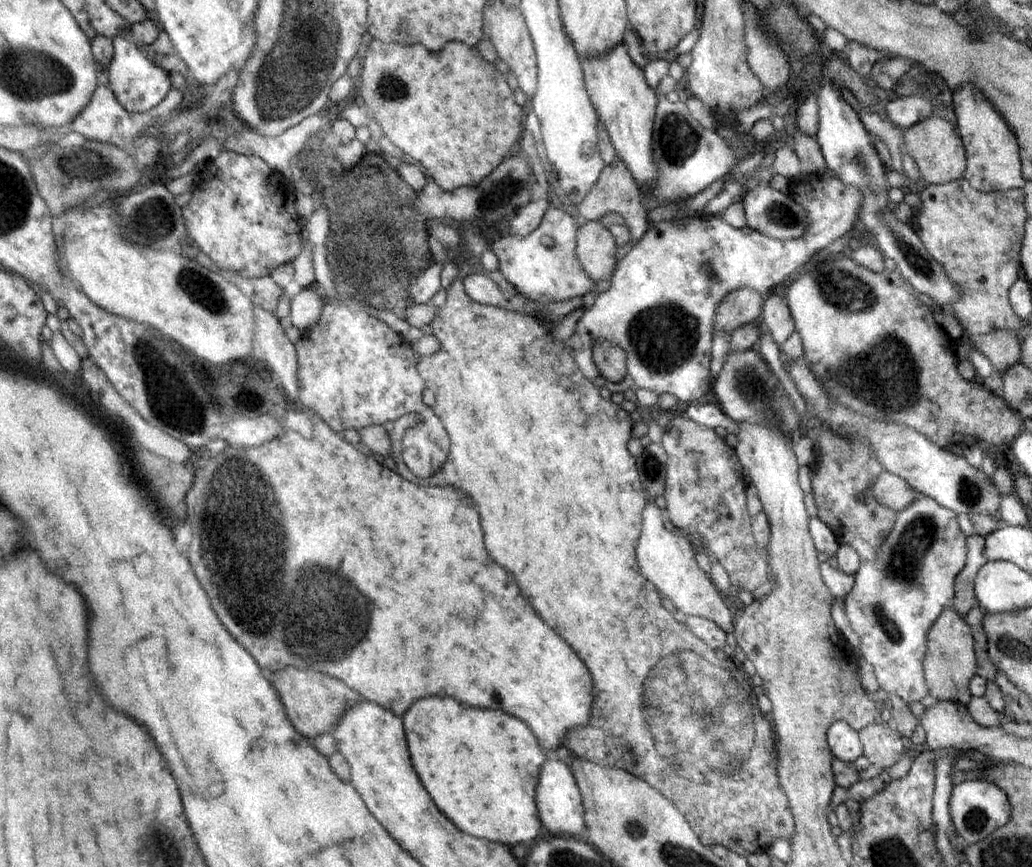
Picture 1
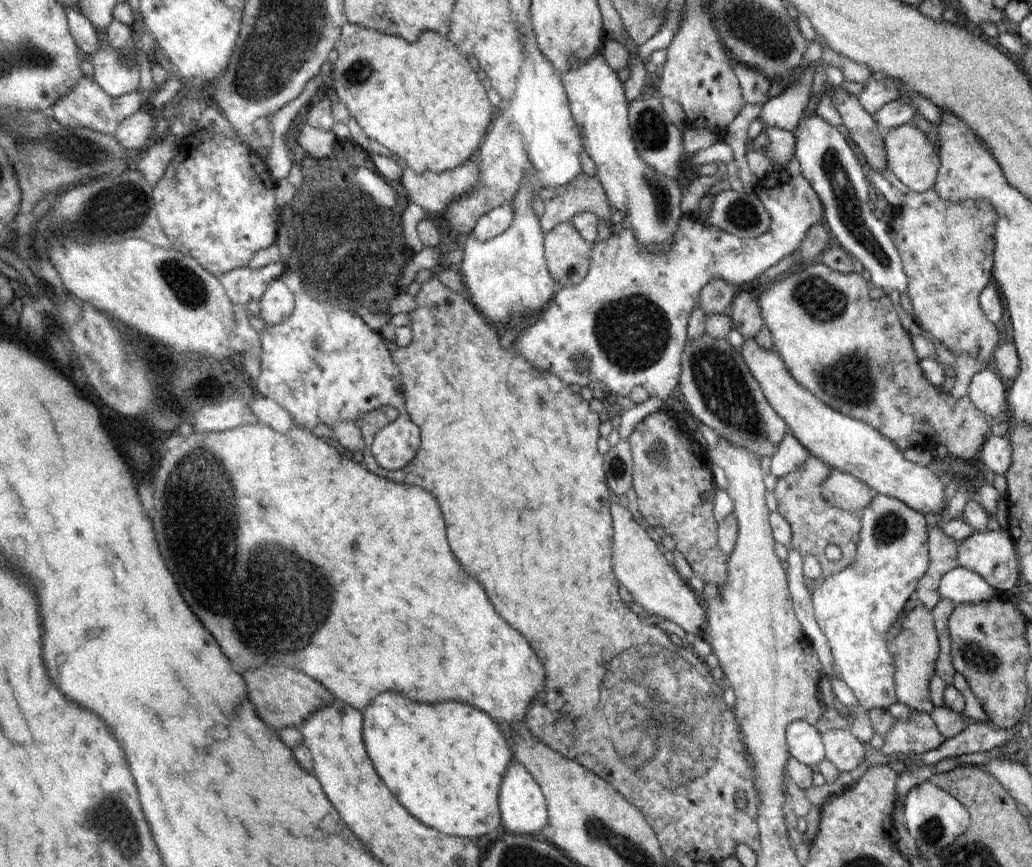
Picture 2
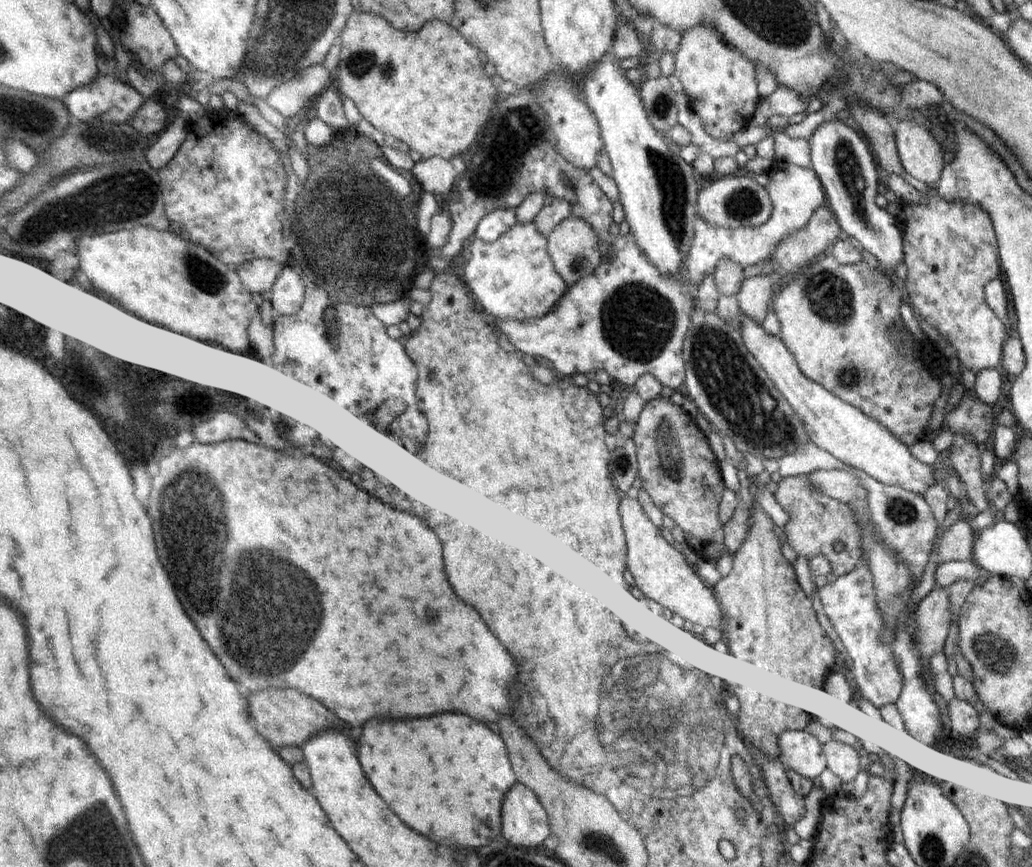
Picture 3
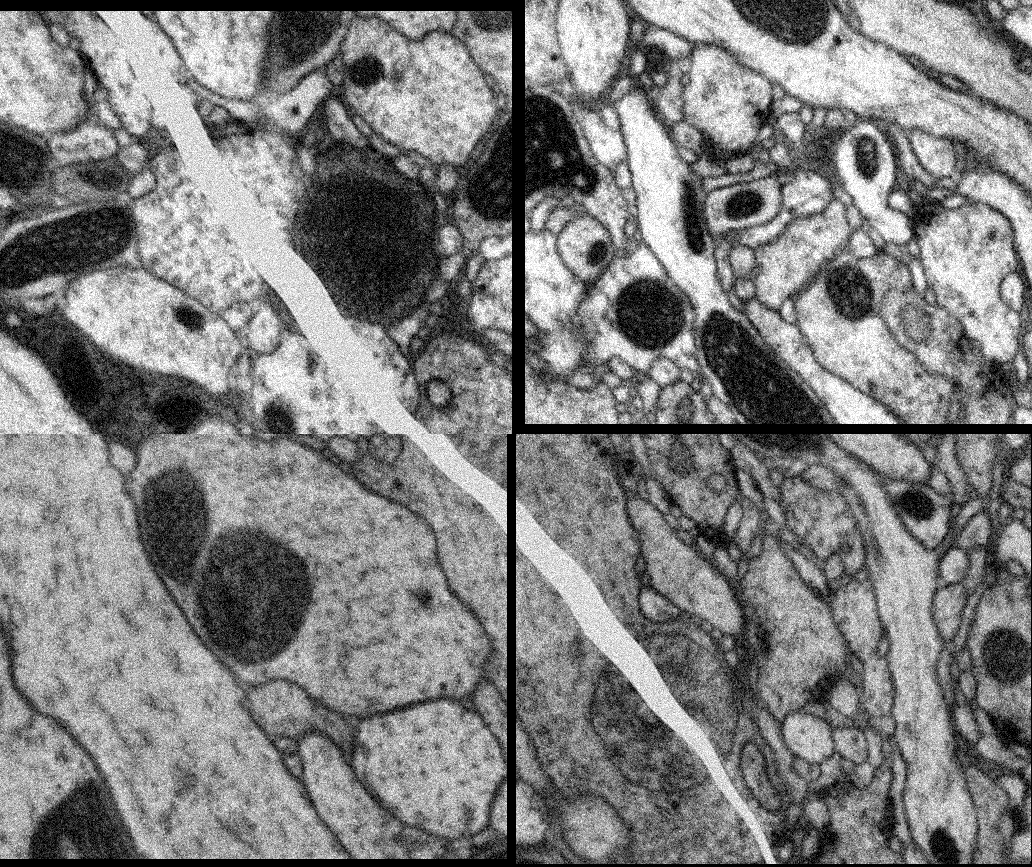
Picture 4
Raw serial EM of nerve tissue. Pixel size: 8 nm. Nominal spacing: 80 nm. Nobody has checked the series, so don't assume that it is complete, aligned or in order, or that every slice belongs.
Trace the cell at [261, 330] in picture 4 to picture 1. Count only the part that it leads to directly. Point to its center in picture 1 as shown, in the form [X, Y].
[306, 306]

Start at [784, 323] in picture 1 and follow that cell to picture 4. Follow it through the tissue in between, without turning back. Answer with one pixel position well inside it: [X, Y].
[786, 265]

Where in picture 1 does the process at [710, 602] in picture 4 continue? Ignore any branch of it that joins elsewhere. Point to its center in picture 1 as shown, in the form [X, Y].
[668, 559]

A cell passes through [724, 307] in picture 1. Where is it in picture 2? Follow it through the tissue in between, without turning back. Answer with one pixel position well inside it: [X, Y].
[718, 297]

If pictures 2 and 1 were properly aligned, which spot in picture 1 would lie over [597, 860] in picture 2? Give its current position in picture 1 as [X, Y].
[643, 865]

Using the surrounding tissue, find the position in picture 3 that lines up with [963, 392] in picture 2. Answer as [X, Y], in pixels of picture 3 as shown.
[967, 384]

